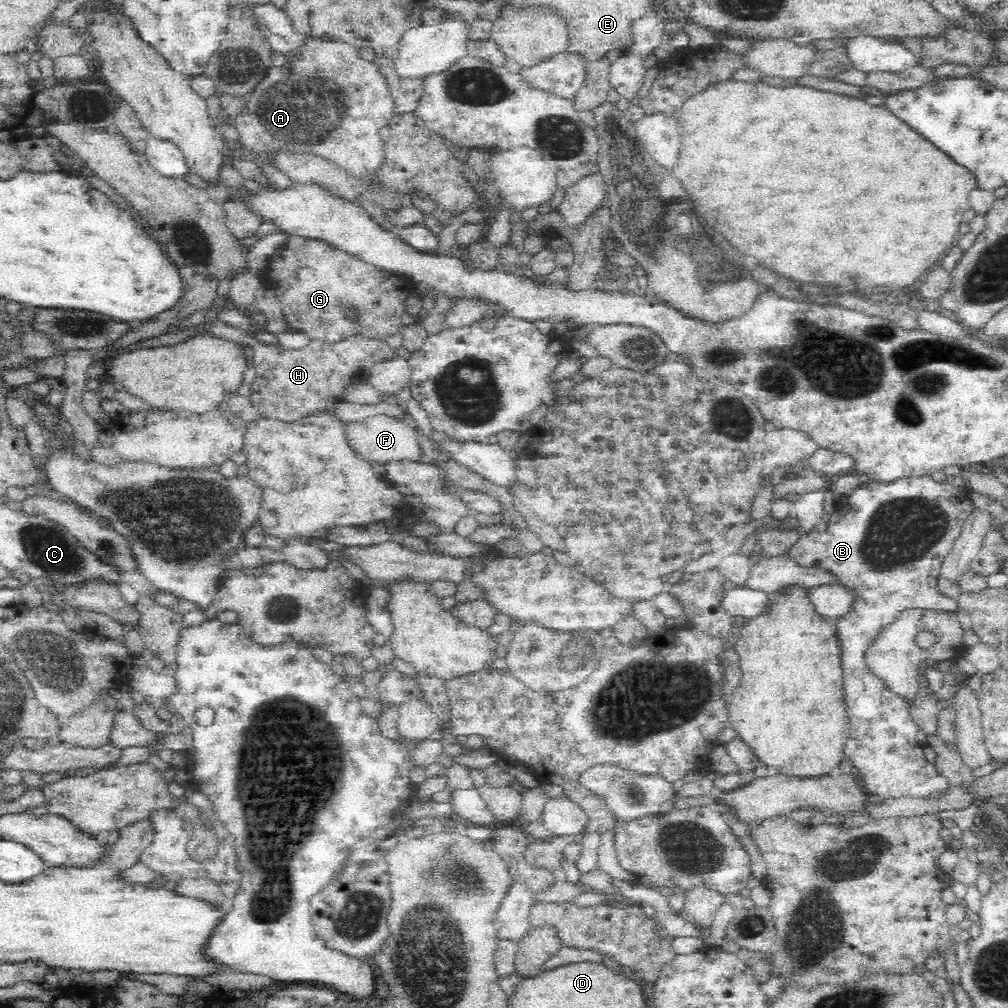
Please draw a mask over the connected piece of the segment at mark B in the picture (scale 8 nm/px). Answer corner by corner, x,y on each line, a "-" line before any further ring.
930,475
905,476
889,483
883,483
882,481
870,479
867,483
860,484
858,488
853,490
849,496
839,497
837,509
826,519
827,529
825,531
818,532
812,529
809,533
802,535
797,540
797,543
788,550
790,557
794,558
794,560
796,560
797,563
800,563
800,565
804,565
806,567
820,566
824,567
824,569
830,569
832,573
838,575
838,579
840,579
840,582
838,583
840,583
840,585
844,585
844,587
849,589
849,591
854,595
854,606
852,607
852,610
848,612
848,614
842,616
842,619
838,620
838,623
836,624
838,641
840,641
842,647
841,665
842,668
844,668
844,670
842,670
843,685
845,688
846,715
849,719
850,728
850,736
846,740
843,754
844,759
858,769
859,777
864,781
864,784
869,791
869,795
881,796
883,799
922,798
936,800
936,798
942,798
942,796
948,795
949,789
951,788
948,780
938,771
935,763
929,762
926,758
924,758
924,749
928,746
928,736
924,735
920,731
920,728
918,728
918,726
914,723
914,720
911,718
909,712
910,702
904,700
900,695
892,692
888,687
886,687
882,679
878,679
876,675
872,674
868,665
864,662
863,655
866,647
871,643
874,635
879,631
879,628
888,624
890,621
893,621
897,614
905,608
925,608
946,612
956,612
958,610
957,604
953,600
944,598
941,594
939,594
939,592
937,592
937,586
935,585
935,578
939,575
942,559
948,554
948,552
950,552
955,540
958,538
960,524
964,524
965,522
962,520
962,504
960,504
960,500
954,500
952,496
950,496
950,500
948,500
950,510
948,510
948,514
944,512
944,516
942,516
942,494
944,494
942,483
948,482
936,482
930,478

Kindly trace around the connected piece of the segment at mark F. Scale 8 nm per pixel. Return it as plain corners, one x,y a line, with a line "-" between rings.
387,414
369,416
361,421
344,421
345,439
364,461
388,464
404,459
420,461
423,456
416,431
405,420

